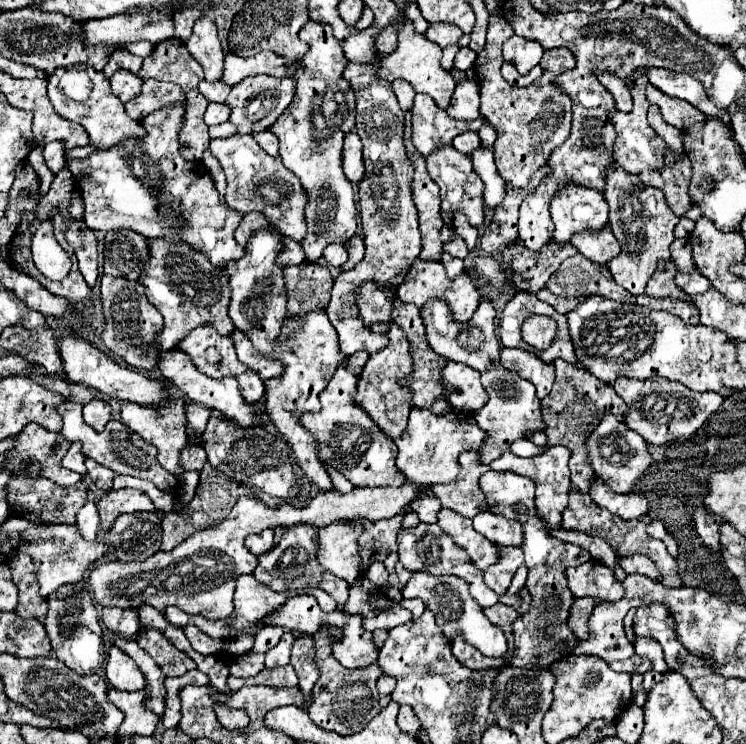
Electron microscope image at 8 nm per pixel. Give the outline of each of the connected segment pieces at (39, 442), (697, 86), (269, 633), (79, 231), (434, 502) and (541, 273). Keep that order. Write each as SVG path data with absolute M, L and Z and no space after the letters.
M29 423L19 435L15 435L15 447L9 449L5 453L5 461L3 461L3 469L9 471L11 475L25 475L25 471L31 467L31 463L39 463L41 465L41 475L55 481L55 483L77 483L81 479L81 475L73 473L73 471L67 471L61 467L61 459L65 455L65 451L69 449L67 441L59 435L59 433L53 433L53 431L47 431L45 427L39 427L37 423Z
M643 69L643 73L649 77L649 83L653 87L657 87L659 91L663 91L665 95L677 97L677 99L685 99L691 105L695 105L699 111L707 113L707 117L717 117L729 123L727 115L723 115L723 111L719 107L715 107L715 103L709 101L709 97L703 91L703 85L693 79L687 73L675 73L675 71L667 71L667 69Z
M263 627L255 635L255 643L249 653L265 653L267 649L275 647L275 643L279 643L281 635L283 635L283 627Z
M73 223L65 233L67 243L73 247L79 261L79 271L89 287L97 281L97 239L85 223Z
M421 495L411 503L411 509L419 515L421 521L429 521L435 523L437 521L437 513L441 509L439 499L435 499L433 495Z
M551 241L551 243L547 243L547 247L541 247L539 251L531 251L531 249L519 247L519 245L515 243L515 245L509 245L507 249L503 249L501 255L503 255L503 261L509 265L509 269L515 271L515 275L519 275L519 273L525 275L525 279L515 279L515 285L517 285L517 287L523 287L525 291L537 293L539 289L545 287L547 279L557 271L557 267L559 267L565 259L573 257L575 253L579 253L579 251L575 251L575 247L573 247L571 243L555 243L555 241Z

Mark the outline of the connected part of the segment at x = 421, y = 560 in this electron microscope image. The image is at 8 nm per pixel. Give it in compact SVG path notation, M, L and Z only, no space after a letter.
M419 523L415 529L401 529L399 535L397 535L397 545L399 545L399 551L397 551L399 561L401 561L401 565L405 569L409 569L413 573L423 571L423 573L431 573L431 575L455 575L455 577L461 577L463 581L467 581L471 597L481 607L489 607L489 605L495 605L499 601L499 595L495 591L491 591L483 583L483 573L471 565L471 561L467 559L467 553L461 547L457 547L447 533L441 535L437 525Z

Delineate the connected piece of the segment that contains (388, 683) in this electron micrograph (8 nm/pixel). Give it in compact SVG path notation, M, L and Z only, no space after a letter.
M381 675L377 679L377 689L379 689L379 705L385 707L389 703L389 693L395 687L395 679L391 679L389 675Z

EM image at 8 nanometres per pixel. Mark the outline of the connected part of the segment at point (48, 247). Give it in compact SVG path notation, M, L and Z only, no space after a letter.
M43 223L33 233L31 253L33 253L33 261L39 267L39 271L51 281L61 281L71 269L71 259L63 251L63 247L57 243L57 239L53 237L51 223Z

